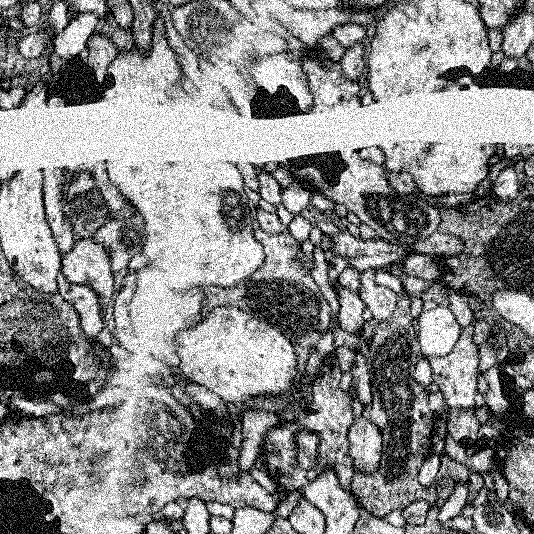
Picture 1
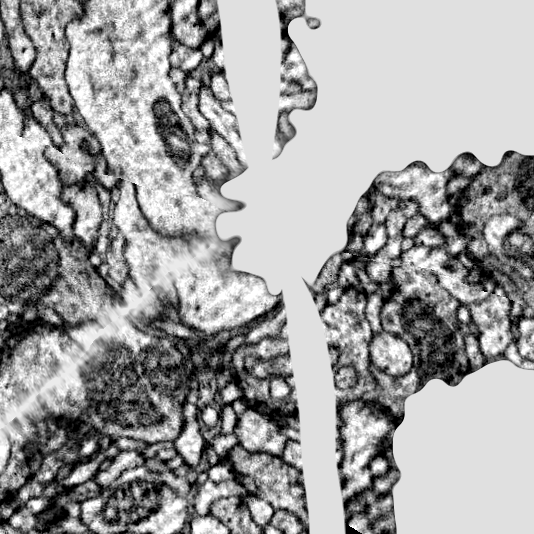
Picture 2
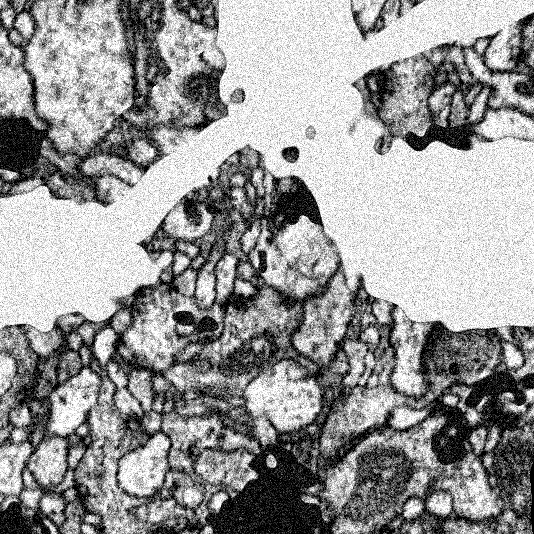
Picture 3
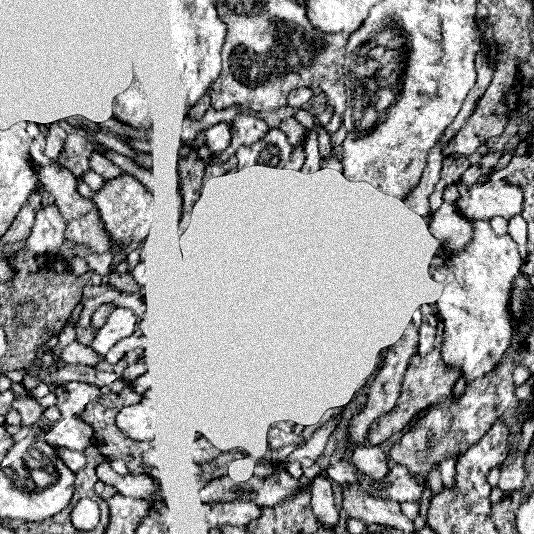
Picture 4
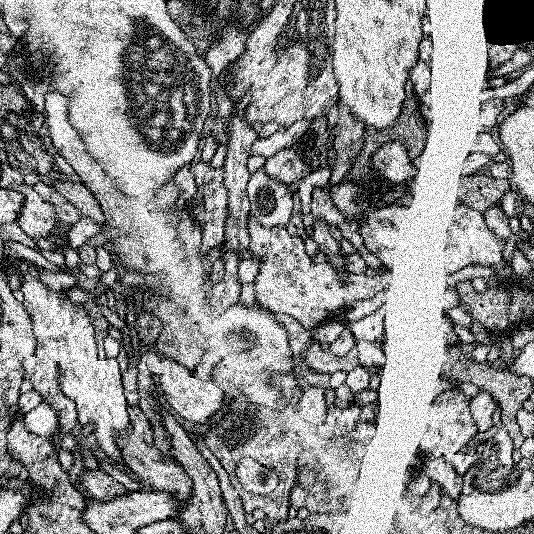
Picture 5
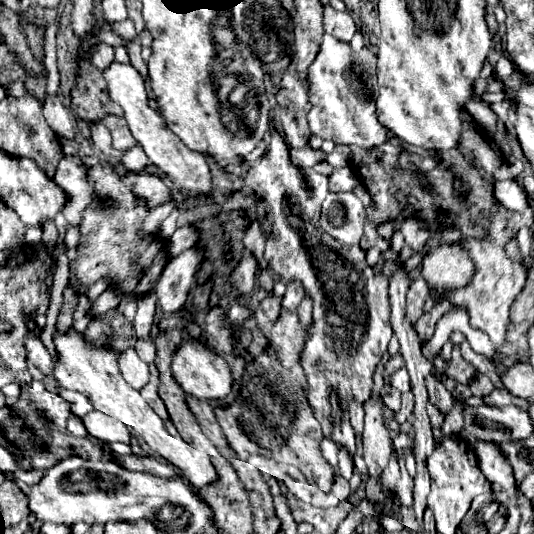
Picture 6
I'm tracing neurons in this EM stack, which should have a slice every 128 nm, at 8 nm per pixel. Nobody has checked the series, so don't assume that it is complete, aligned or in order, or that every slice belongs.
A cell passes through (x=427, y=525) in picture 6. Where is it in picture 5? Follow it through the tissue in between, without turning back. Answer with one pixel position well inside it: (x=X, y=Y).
(x=429, y=504)

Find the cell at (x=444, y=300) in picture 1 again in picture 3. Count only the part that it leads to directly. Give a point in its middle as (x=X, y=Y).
(x=69, y=366)

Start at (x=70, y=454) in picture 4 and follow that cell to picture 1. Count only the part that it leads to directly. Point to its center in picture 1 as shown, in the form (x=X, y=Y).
(x=464, y=427)

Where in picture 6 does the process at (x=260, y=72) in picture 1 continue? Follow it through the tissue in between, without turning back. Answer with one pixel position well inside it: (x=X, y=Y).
(x=344, y=215)

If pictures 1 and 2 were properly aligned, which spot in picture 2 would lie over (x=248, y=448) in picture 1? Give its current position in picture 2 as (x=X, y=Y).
(x=237, y=386)

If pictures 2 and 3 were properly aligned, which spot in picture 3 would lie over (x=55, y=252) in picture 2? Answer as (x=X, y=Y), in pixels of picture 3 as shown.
(x=422, y=343)

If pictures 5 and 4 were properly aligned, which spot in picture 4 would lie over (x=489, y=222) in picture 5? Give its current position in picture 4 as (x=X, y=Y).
(x=75, y=207)

